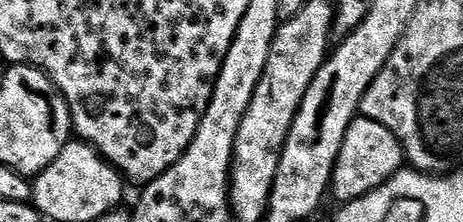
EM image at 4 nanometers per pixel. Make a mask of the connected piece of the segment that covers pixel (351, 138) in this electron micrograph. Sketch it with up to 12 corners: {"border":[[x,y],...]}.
{"border":[[353,119],[334,178],[340,201],[369,195],[405,166],[400,136]]}

